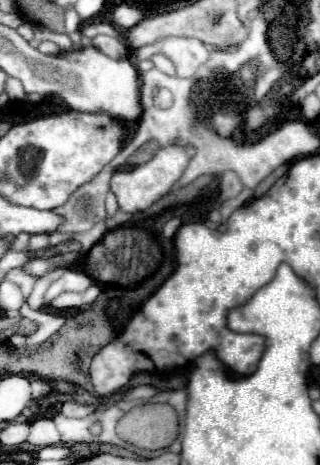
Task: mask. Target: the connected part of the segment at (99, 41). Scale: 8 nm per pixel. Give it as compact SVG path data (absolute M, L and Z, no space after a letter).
M97 35L97 37L93 39L93 45L95 45L97 49L101 49L105 55L113 57L113 59L123 59L123 57L127 57L127 55L129 55L127 45L125 45L121 39L117 39L117 37Z

